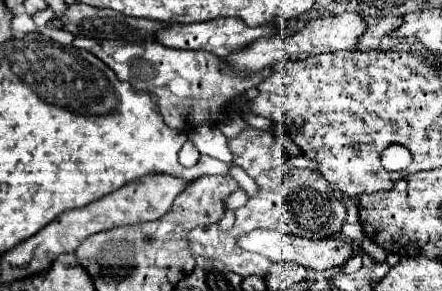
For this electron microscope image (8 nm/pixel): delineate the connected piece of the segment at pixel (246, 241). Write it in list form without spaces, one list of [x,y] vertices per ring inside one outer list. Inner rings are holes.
[[[271,230],[249,232],[247,236],[243,236],[243,240],[239,240],[239,246],[243,250],[267,256],[275,264],[293,262],[293,264],[299,264],[299,266],[305,266],[305,268],[311,268],[311,270],[327,270],[327,268],[343,266],[353,256],[351,244],[345,238],[339,238],[339,236],[333,236],[331,240],[303,240],[303,238],[295,238],[295,236],[287,236],[287,234],[271,232]]]

